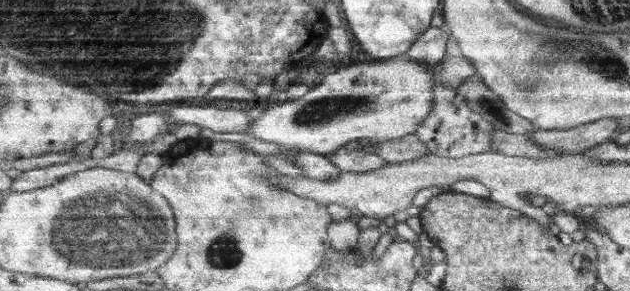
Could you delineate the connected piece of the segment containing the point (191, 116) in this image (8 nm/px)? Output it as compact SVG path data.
M175 107L170 120L176 124L193 123L201 128L219 133L245 133L251 126L251 118L245 111L219 107Z

